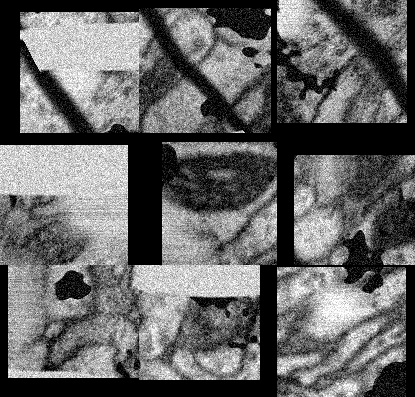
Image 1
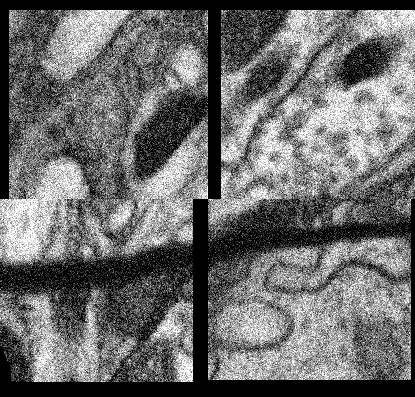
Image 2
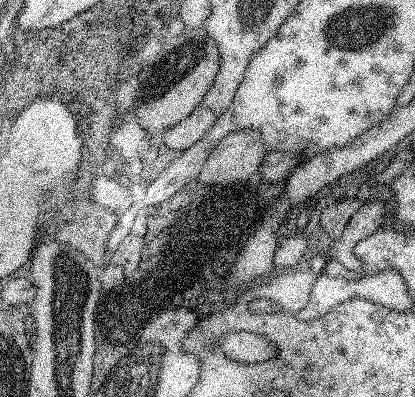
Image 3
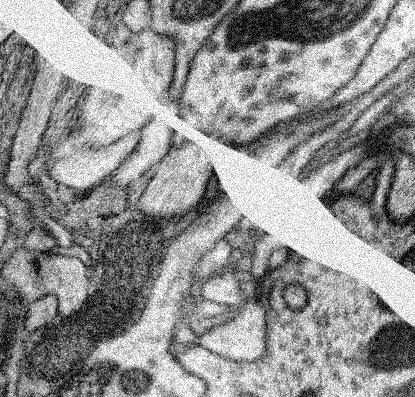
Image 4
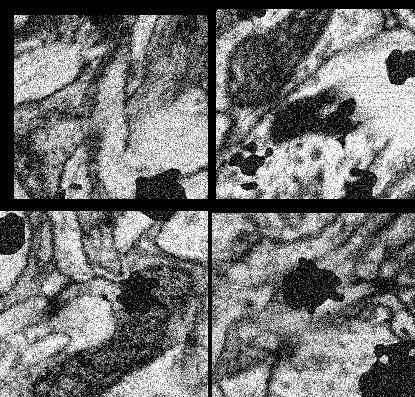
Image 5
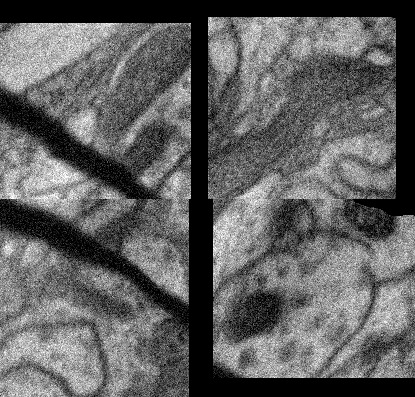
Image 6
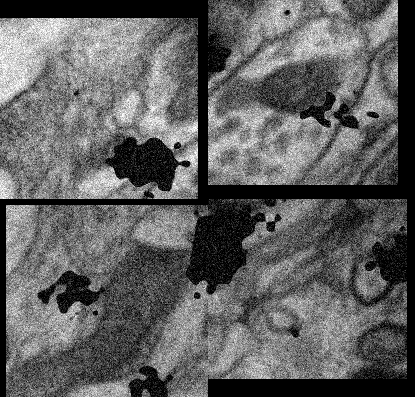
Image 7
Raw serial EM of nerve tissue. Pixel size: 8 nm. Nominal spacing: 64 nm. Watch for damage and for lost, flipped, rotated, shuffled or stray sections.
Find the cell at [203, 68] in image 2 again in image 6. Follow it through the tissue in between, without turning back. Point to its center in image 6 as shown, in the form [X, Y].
[79, 130]

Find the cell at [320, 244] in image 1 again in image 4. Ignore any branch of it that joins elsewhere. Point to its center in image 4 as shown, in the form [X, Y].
[123, 104]

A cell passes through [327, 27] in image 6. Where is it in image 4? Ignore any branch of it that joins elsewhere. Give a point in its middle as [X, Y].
[189, 172]

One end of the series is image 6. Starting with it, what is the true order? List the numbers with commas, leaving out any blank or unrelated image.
6, 2, 3, 7, 4, 5, 1

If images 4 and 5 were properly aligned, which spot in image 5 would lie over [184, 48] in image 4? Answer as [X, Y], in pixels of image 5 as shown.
[230, 132]

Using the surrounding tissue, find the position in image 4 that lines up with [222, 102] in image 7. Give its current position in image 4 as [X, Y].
[232, 38]

